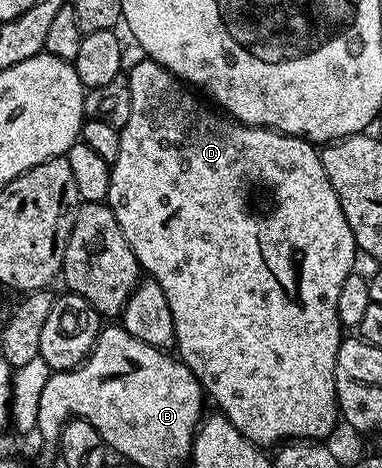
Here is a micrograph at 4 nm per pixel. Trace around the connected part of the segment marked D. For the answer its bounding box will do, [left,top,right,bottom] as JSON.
[106,60,356,447]

